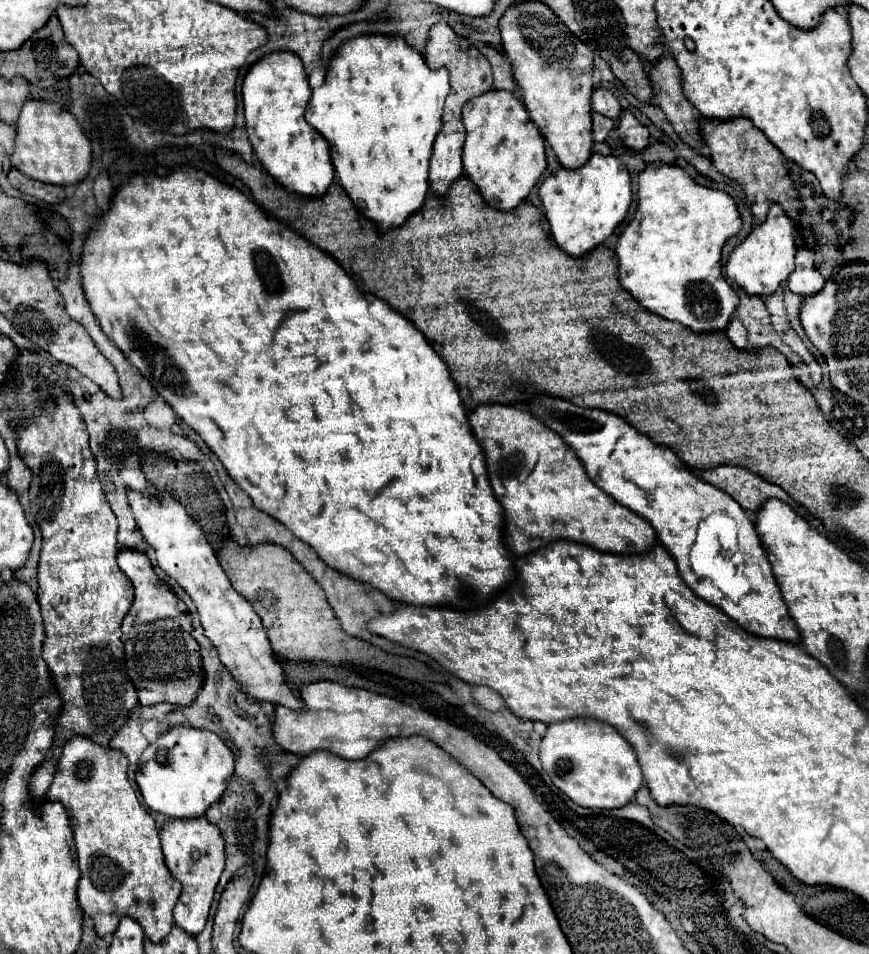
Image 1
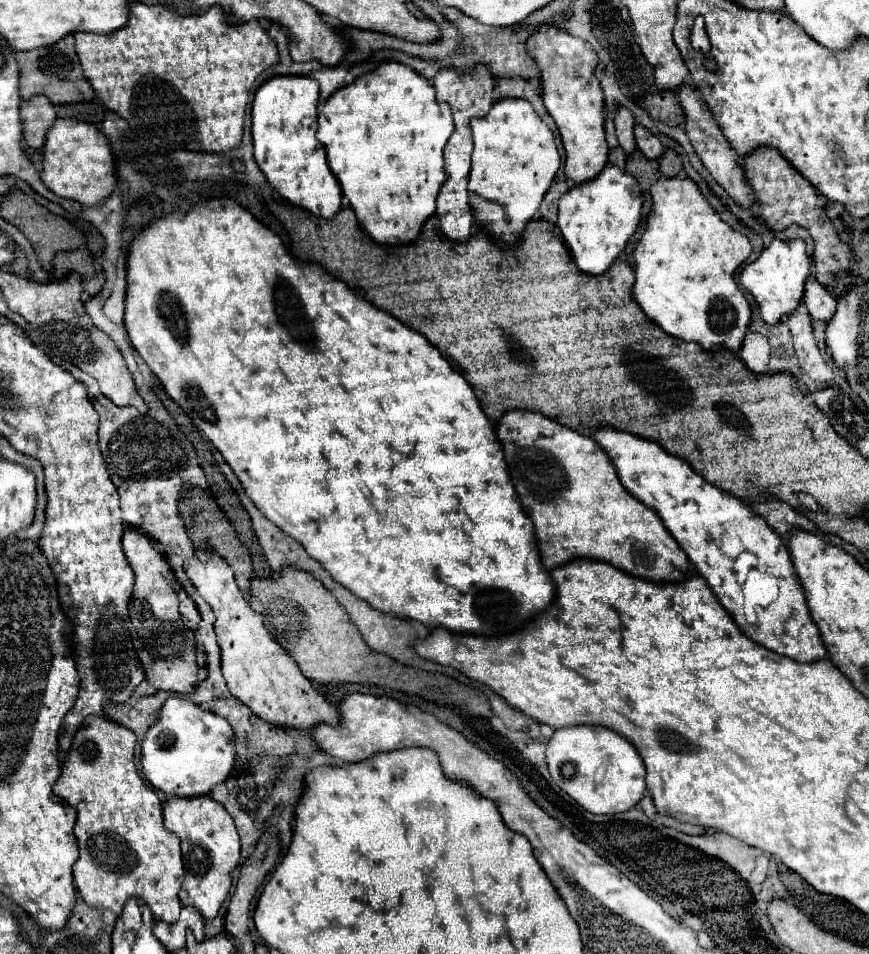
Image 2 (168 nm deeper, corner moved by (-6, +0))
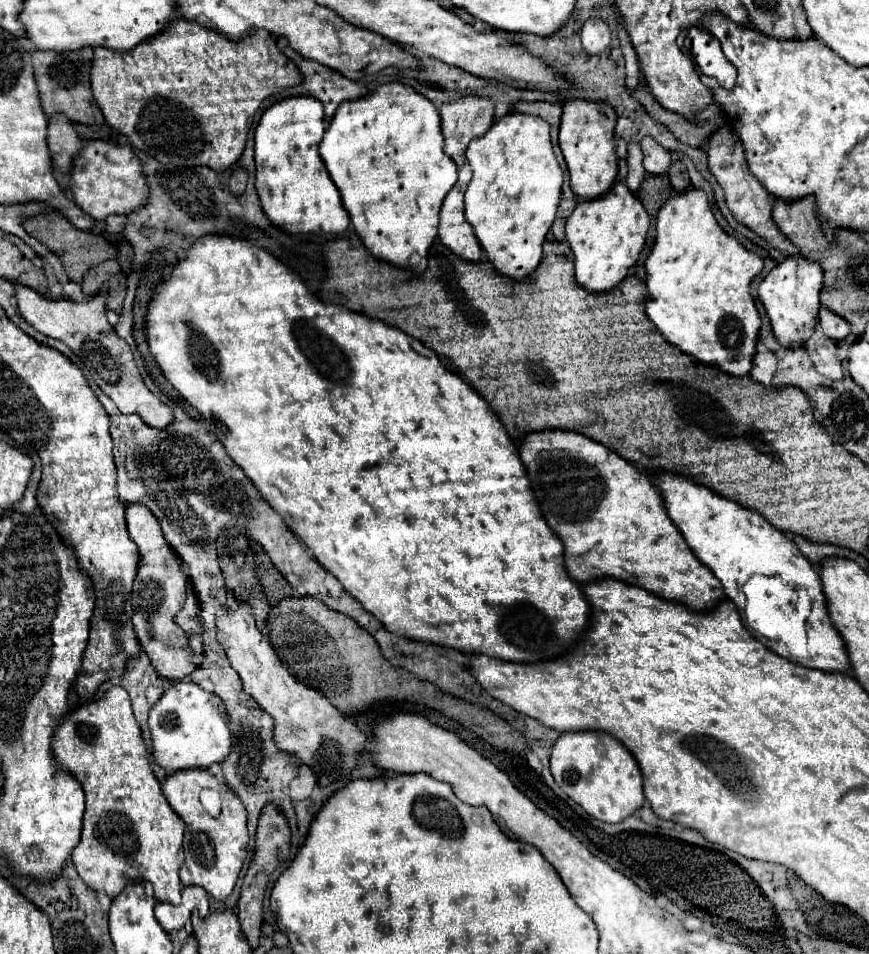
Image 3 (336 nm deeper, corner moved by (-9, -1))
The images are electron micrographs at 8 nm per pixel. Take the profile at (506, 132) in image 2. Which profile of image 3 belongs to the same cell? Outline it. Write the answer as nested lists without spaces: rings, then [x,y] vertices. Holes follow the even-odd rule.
[[[510,113],[498,119],[482,139],[474,139],[466,151],[466,159],[474,171],[472,181],[466,191],[466,221],[472,225],[474,235],[482,249],[486,251],[488,261],[498,269],[500,275],[506,275],[514,281],[524,281],[530,277],[542,259],[542,245],[554,225],[560,191],[564,183],[564,173],[554,157],[550,143],[550,127],[544,119]]]

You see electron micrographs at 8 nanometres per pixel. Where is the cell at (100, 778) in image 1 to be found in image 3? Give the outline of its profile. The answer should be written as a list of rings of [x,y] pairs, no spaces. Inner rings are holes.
[[[116,685],[108,689],[100,699],[82,703],[74,711],[66,713],[64,719],[60,719],[54,727],[52,749],[62,769],[70,771],[82,783],[82,789],[86,793],[82,837],[72,851],[72,861],[86,885],[94,891],[106,891],[106,895],[114,899],[130,879],[146,879],[152,881],[158,901],[180,903],[182,883],[178,879],[178,869],[184,863],[184,821],[176,815],[168,799],[162,795],[160,783],[150,769],[148,749],[144,745],[138,721],[134,719],[126,689]]]

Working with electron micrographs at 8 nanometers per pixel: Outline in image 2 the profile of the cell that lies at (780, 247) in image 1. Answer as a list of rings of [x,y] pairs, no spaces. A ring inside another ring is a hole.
[[[773,238],[769,246],[765,246],[759,254],[759,258],[751,264],[747,264],[739,272],[739,284],[753,294],[755,302],[759,304],[761,318],[767,324],[779,322],[783,316],[787,316],[795,306],[799,304],[803,296],[803,282],[807,280],[811,272],[811,260],[805,254],[805,242],[795,238],[795,240],[779,240]]]

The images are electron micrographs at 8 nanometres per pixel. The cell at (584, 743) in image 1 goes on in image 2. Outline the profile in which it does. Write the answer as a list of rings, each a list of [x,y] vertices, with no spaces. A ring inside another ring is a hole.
[[[567,726],[555,730],[547,744],[547,766],[555,784],[593,814],[625,812],[631,806],[637,806],[645,794],[645,766],[639,752],[631,746],[631,742],[627,742],[627,738],[605,726]]]

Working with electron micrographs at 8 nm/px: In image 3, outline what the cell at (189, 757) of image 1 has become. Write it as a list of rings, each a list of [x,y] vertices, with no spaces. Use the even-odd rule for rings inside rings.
[[[176,681],[172,687],[168,687],[152,705],[148,725],[152,733],[154,759],[166,769],[168,775],[190,767],[210,767],[212,763],[222,761],[232,747],[222,699],[216,693],[204,691],[192,681]]]

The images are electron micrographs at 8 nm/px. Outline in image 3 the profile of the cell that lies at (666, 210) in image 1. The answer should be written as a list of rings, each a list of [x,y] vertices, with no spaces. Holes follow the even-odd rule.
[[[702,189],[674,193],[658,211],[656,243],[646,261],[646,313],[662,337],[682,353],[696,357],[704,365],[714,365],[728,375],[744,377],[752,369],[760,329],[760,313],[756,313],[756,303],[750,295],[750,283],[756,275],[760,275],[762,269],[764,261],[756,253],[744,249],[734,237],[722,231]]]

